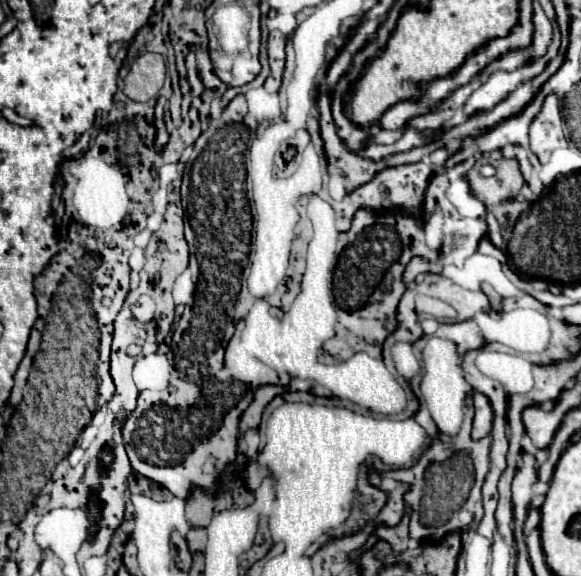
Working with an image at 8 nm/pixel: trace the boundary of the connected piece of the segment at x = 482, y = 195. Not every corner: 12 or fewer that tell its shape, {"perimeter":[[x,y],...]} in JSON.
{"perimeter":[[518,160],[490,162],[496,174],[468,174],[472,194],[488,208],[518,198],[524,186]]}

